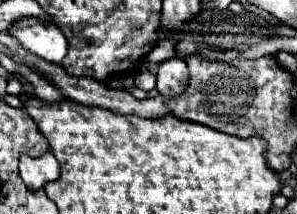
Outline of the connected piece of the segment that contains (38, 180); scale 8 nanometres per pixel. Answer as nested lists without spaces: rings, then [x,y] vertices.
[[[46,152],[40,158],[30,158],[22,156],[20,158],[20,178],[30,190],[40,190],[44,184],[58,180],[60,176],[60,166],[58,160]]]

